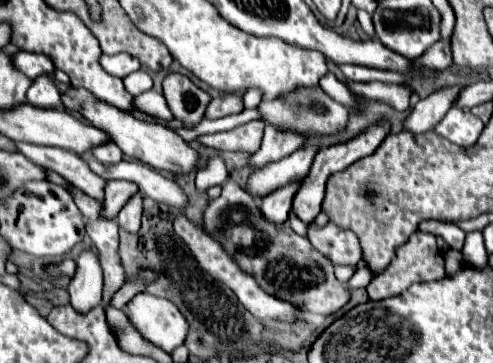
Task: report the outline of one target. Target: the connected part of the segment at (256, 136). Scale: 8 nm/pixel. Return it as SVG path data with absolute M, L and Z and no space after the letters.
M256 122L256 124L242 124L228 132L204 134L198 140L216 150L244 150L254 154L260 148L262 134L264 134L264 122Z

